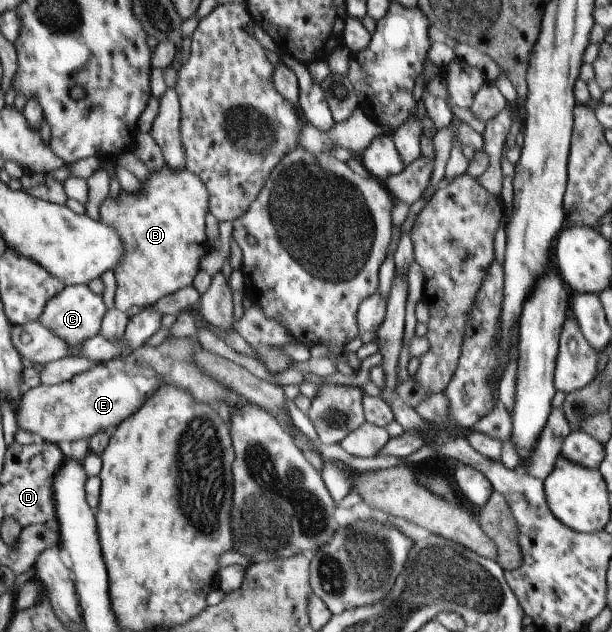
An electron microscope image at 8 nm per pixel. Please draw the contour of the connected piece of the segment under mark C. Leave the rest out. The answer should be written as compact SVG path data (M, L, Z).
M71 285L64 286L57 294L54 294L46 302L40 316L35 321L63 340L71 357L81 357L82 342L100 332L100 324L105 311L101 295L89 290L87 285Z

